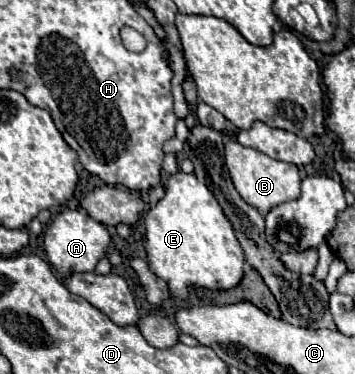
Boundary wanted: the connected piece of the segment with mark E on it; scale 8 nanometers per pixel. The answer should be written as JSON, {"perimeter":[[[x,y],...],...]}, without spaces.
{"perimeter":[[[175,173],[165,183],[163,199],[149,209],[145,217],[145,253],[149,269],[167,283],[171,297],[187,299],[189,287],[203,287],[203,289],[233,289],[243,277],[243,249],[233,233],[231,223],[223,215],[215,195],[197,181],[195,175]]]}

